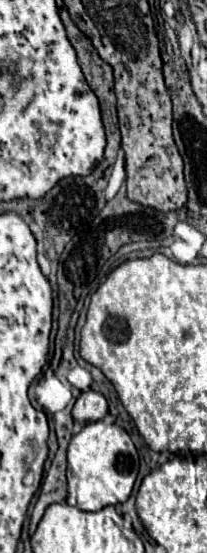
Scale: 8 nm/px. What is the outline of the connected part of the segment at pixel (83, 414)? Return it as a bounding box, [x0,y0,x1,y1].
[73,390,107,426]

